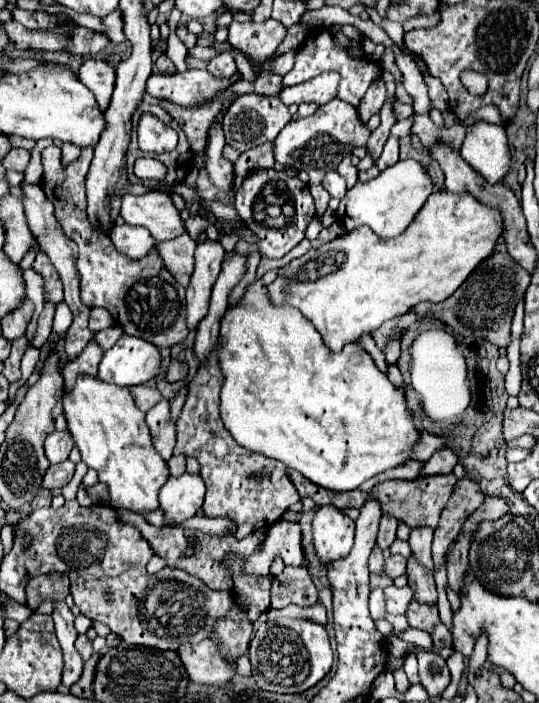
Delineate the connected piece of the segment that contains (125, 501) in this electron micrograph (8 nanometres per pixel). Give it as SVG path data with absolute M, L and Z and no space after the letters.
M78 377L70 395L64 395L64 413L68 431L72 433L82 461L98 473L110 493L114 509L130 509L132 513L148 515L158 509L158 491L170 479L168 463L154 449L144 413L134 405L126 387L104 385L96 377Z

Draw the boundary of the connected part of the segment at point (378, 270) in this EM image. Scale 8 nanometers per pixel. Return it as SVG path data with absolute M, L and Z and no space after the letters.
M450 191L432 193L402 235L382 239L370 227L362 225L318 249L310 249L278 271L278 277L268 285L268 297L274 305L296 307L314 323L324 345L330 351L340 351L344 345L356 343L362 335L378 329L384 321L408 313L420 301L438 303L448 299L466 277L494 253L500 233L502 219L496 209L480 205L472 195L456 195Z

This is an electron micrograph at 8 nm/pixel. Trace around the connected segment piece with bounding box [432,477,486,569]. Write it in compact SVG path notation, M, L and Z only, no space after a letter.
M470 477L460 479L454 489L454 497L446 505L440 517L440 525L434 531L432 541L432 557L434 557L434 569L438 569L444 561L444 553L454 541L454 537L460 533L466 519L482 505L484 501L482 489L478 489L476 481L470 481Z

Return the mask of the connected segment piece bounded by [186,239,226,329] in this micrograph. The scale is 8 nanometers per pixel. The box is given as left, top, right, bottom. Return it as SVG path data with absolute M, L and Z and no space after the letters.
M206 239L206 241L198 243L198 247L196 247L196 253L194 253L196 265L194 265L190 287L186 291L188 329L194 329L208 311L210 291L218 279L224 255L226 253L224 253L224 247L220 245L220 241Z

